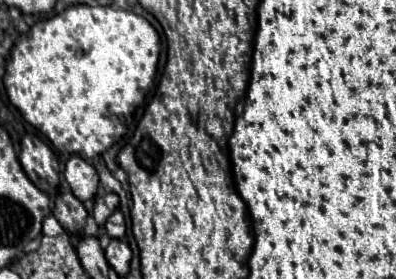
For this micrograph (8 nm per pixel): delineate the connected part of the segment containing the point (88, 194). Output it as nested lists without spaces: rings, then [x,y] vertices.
[[[79,155],[69,157],[63,177],[77,199],[87,201],[87,199],[93,199],[97,195],[97,187],[99,187],[97,171]]]

